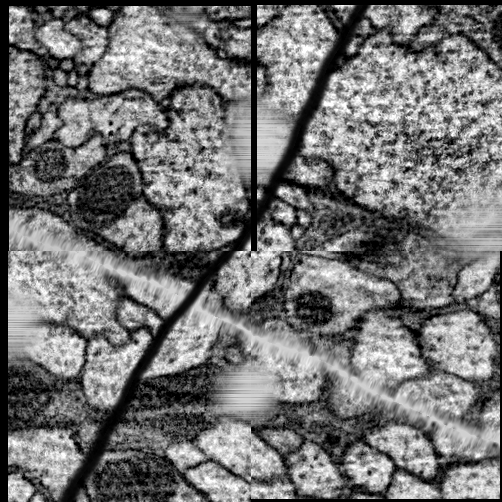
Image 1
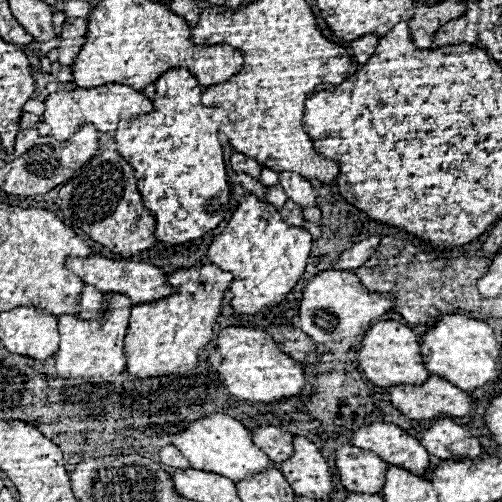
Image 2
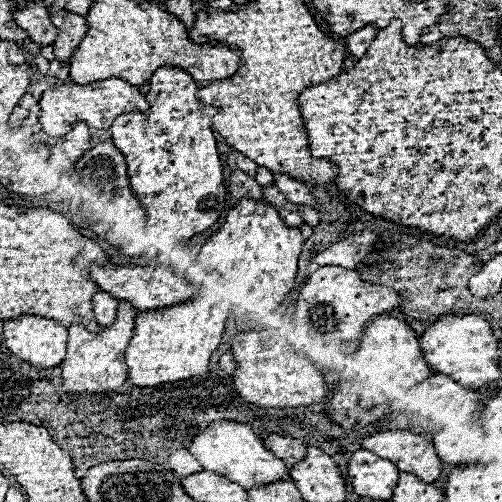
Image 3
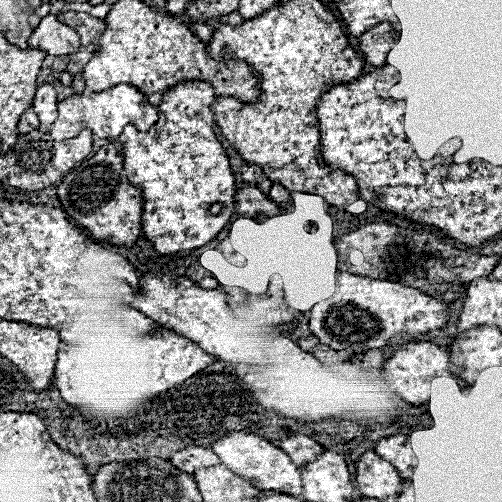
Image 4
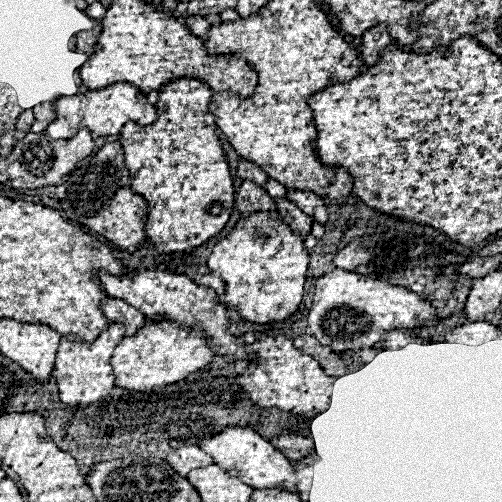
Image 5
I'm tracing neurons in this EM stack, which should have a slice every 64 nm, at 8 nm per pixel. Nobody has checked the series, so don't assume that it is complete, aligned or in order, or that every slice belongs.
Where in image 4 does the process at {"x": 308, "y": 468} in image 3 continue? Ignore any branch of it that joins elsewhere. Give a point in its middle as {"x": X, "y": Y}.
{"x": 327, "y": 481}

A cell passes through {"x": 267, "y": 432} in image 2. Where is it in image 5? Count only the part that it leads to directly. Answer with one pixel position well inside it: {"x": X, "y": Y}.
{"x": 294, "y": 447}

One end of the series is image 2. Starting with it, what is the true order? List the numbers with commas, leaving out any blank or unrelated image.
2, 3, 1, 5, 4

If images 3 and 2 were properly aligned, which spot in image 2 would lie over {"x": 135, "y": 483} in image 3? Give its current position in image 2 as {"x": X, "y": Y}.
{"x": 129, "y": 479}

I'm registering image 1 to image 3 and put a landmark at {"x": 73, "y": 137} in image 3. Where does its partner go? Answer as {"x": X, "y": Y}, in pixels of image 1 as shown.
{"x": 89, "y": 148}

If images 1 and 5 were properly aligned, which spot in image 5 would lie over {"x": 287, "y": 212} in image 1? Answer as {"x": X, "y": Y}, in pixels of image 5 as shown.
{"x": 302, "y": 219}

